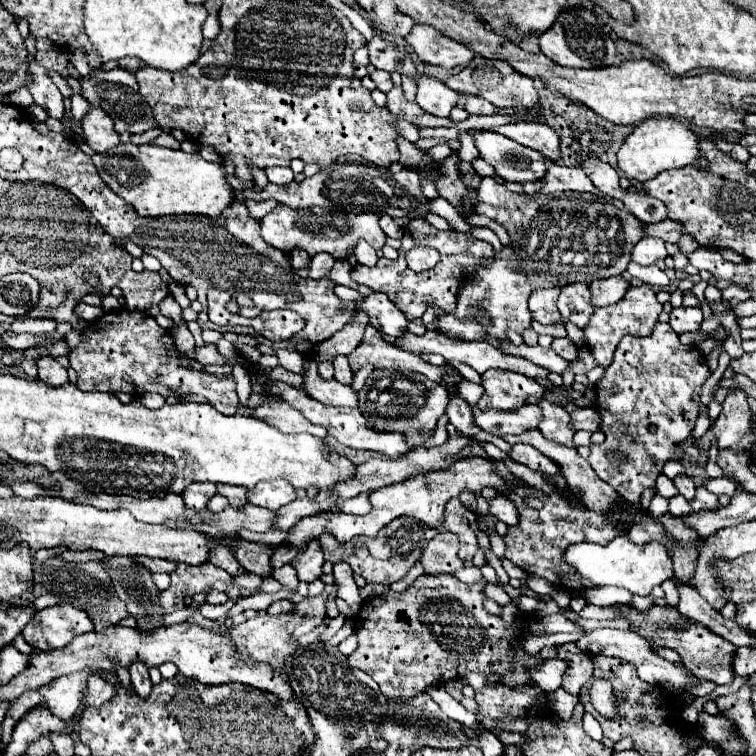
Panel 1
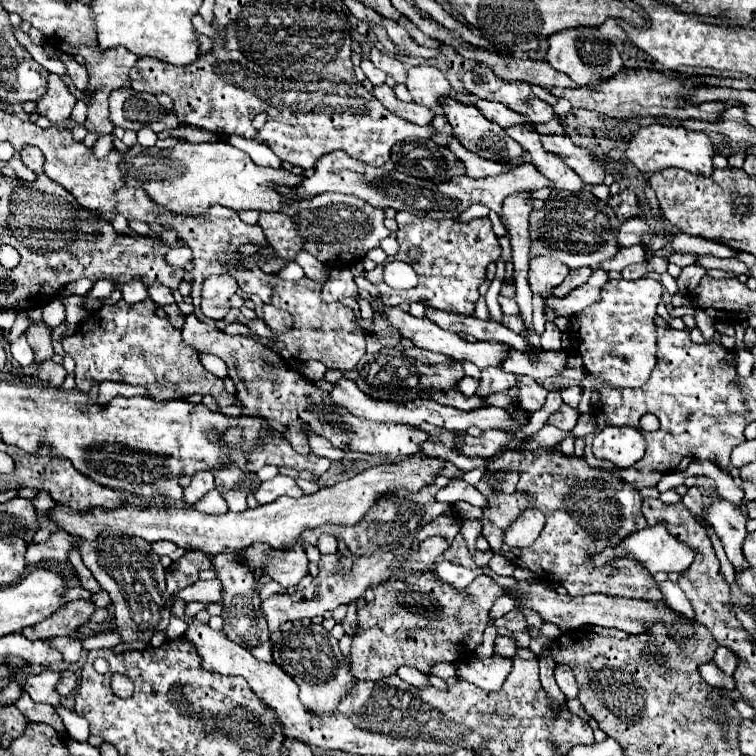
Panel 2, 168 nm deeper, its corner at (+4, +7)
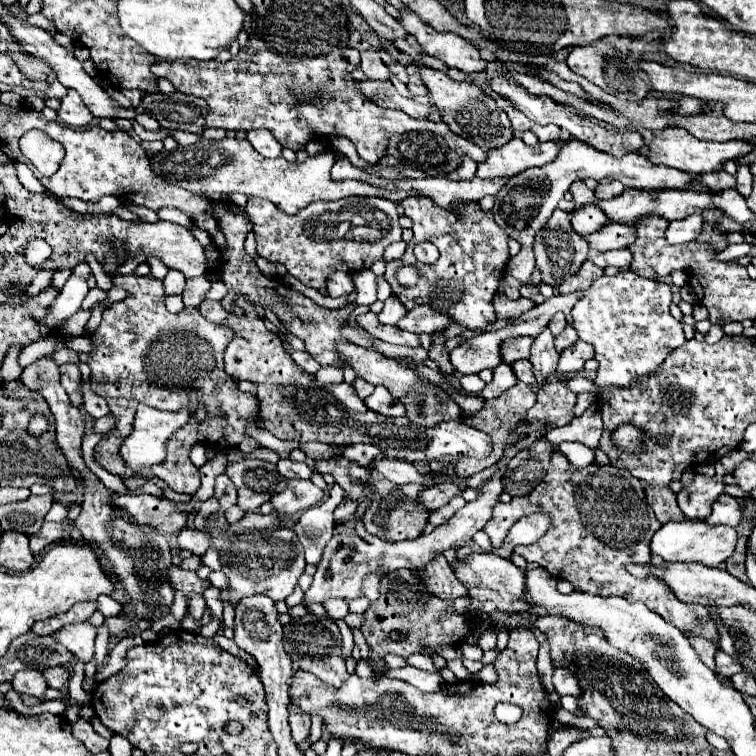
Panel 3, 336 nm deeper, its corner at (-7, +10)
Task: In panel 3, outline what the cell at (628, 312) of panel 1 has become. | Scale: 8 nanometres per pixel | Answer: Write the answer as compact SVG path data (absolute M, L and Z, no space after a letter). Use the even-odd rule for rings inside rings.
M620 271L614 277L598 277L586 291L584 299L580 299L572 309L574 329L578 337L594 347L594 359L598 361L598 371L594 379L594 395L608 391L610 387L628 387L634 379L648 377L648 373L656 373L656 369L664 363L664 359L680 345L684 345L686 337L682 331L682 323L670 315L672 305L672 289L670 285L658 279L646 279L636 275L634 271Z

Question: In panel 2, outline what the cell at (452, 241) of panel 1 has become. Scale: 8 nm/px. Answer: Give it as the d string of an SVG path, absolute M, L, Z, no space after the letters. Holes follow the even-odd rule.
M397 212L395 220L399 224L399 230L397 230L399 254L395 256L395 260L409 262L419 276L419 284L411 290L391 290L381 280L383 264L379 264L373 272L367 272L365 276L379 288L383 304L421 302L421 304L427 304L429 308L471 316L475 310L475 302L479 298L479 286L487 278L485 276L487 266L489 262L495 262L501 254L499 240L491 228L491 220L489 218L477 218L471 222L431 220L427 216L415 216L409 212ZM411 248L421 250L419 260L413 260L409 256Z

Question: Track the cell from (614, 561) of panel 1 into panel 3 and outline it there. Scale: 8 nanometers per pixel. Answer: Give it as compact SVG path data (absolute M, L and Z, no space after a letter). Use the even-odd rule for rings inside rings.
M682 521L662 525L650 543L652 553L660 555L668 563L702 563L708 567L718 567L726 561L736 547L736 531L732 527L708 527L704 521Z

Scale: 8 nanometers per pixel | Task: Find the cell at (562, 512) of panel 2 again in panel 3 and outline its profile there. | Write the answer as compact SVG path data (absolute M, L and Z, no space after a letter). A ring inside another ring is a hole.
M560 451L550 457L550 469L542 483L524 497L512 497L510 503L496 503L490 521L484 525L492 547L500 547L508 529L524 515L542 511L552 513L552 525L548 537L542 537L536 545L516 547L514 553L526 561L534 561L558 579L566 579L574 585L574 591L592 593L600 597L624 597L630 603L644 603L680 631L692 631L708 639L718 637L716 623L712 621L704 605L682 603L664 581L646 577L644 581L632 577L626 565L652 563L650 539L662 527L650 505L644 499L644 485L632 477L628 469L616 469L614 465L590 463L588 467L574 469Z

